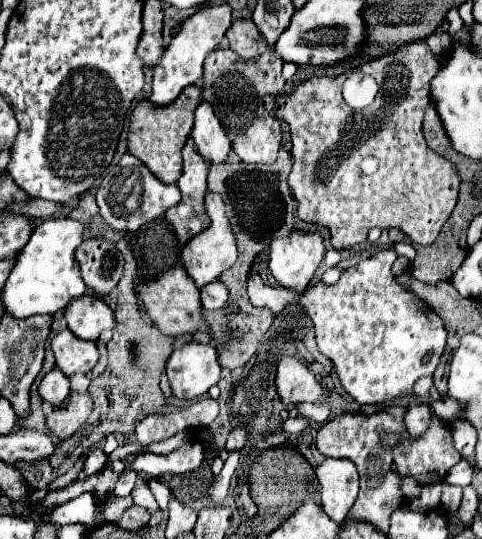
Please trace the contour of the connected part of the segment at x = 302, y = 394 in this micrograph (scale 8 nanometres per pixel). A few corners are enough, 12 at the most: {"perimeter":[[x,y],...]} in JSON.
{"perimeter":[[279,357],[275,387],[289,407],[329,391],[297,357]]}

